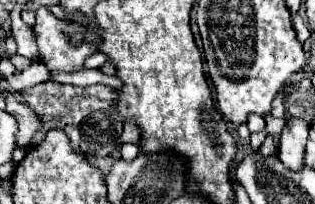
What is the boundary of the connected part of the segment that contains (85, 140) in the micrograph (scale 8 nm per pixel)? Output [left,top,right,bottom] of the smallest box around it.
[19,80,123,158]

